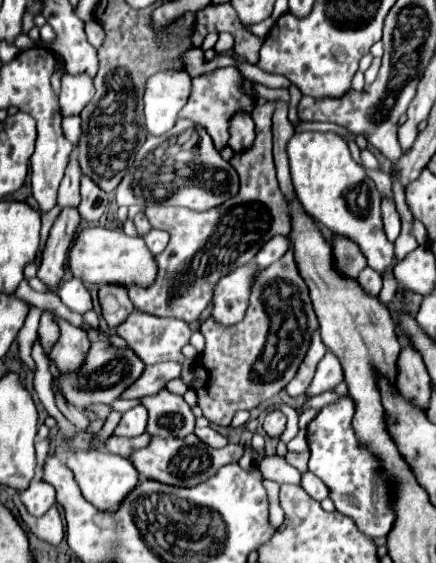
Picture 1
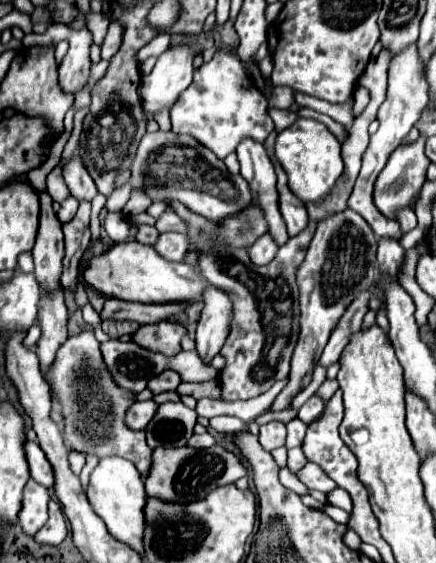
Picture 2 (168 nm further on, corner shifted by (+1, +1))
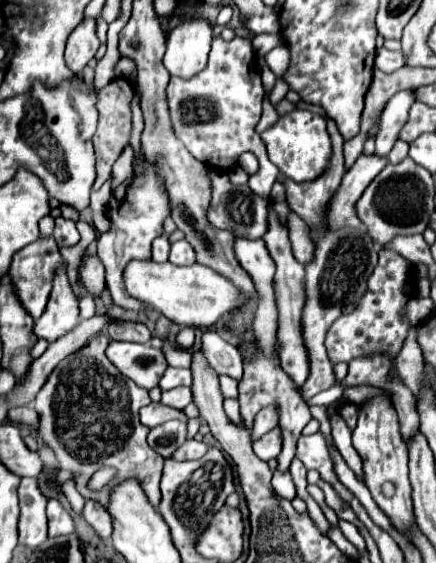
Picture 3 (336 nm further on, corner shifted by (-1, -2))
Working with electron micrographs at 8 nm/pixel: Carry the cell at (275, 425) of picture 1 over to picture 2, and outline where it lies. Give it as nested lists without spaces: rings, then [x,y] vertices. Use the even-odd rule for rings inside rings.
[[[269,421],[267,425],[261,425],[259,429],[259,443],[263,445],[265,451],[273,451],[281,445],[285,445],[285,423],[281,421]]]

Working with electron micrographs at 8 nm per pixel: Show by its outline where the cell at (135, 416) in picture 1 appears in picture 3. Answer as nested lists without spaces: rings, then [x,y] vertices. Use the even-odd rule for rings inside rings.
[[[149,404],[141,410],[141,422],[149,428],[153,426],[159,426],[163,422],[169,422],[169,420],[181,420],[181,422],[187,422],[187,416],[183,414],[183,410],[177,410],[177,408],[169,408],[165,404]]]

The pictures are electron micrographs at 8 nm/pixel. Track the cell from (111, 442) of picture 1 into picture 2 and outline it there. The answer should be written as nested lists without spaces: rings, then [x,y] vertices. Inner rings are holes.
[[[81,331],[79,335],[69,337],[57,351],[55,363],[51,365],[51,385],[61,401],[65,441],[71,449],[93,453],[99,459],[107,455],[123,455],[135,463],[141,475],[145,475],[151,465],[151,447],[145,441],[145,431],[131,431],[123,423],[123,415],[133,403],[131,395],[119,395],[119,387],[111,383],[111,375],[107,375],[101,365],[103,359],[93,331]]]

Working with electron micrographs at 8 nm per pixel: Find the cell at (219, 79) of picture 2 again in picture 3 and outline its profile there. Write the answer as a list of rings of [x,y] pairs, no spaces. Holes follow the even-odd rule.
[[[221,36],[213,38],[209,62],[205,70],[191,76],[189,80],[171,76],[167,86],[167,106],[175,136],[185,148],[205,166],[215,170],[229,170],[237,164],[243,152],[253,152],[258,158],[259,169],[250,176],[249,188],[263,198],[269,198],[279,168],[269,162],[265,144],[261,142],[255,126],[261,118],[263,84],[255,64],[255,52],[249,38],[235,36],[225,42]]]

